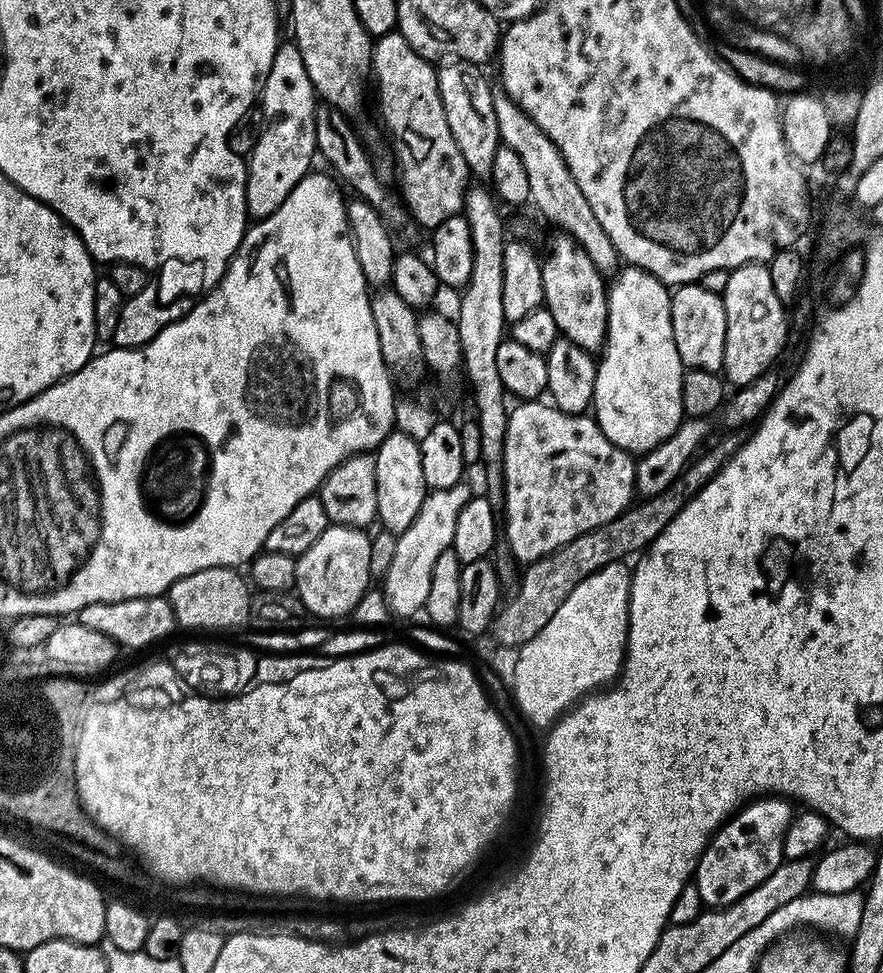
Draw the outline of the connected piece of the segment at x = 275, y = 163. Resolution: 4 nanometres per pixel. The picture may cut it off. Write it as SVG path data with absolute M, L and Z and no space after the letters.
M284 42L274 54L274 66L264 83L264 129L252 148L252 157L247 157L248 181L246 182L246 206L249 217L264 220L282 202L286 202L290 190L302 182L302 178L313 171L312 159L317 159L315 142L315 116L318 109L316 87L306 74L302 54L295 43Z

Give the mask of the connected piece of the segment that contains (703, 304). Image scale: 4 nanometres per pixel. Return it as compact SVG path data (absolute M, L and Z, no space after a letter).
M698 282L679 285L672 292L670 318L674 322L674 343L678 345L678 358L682 358L685 369L697 368L719 373L724 367L724 355L726 354L726 306L723 295L706 290Z

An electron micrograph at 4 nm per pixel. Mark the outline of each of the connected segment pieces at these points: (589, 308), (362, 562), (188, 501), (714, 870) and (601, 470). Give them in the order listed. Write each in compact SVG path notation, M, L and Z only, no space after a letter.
M557 231L548 253L543 253L540 269L542 270L542 290L544 291L543 307L554 314L554 322L558 326L560 336L574 342L574 346L582 346L582 350L596 354L604 347L606 330L608 329L608 290L605 277L590 262L590 254L580 248L578 242L566 232Z
M332 524L300 556L296 557L295 595L304 603L305 613L332 620L335 616L351 617L360 599L370 590L374 577L370 570L372 536L363 528Z
M172 428L172 432L164 432L148 452L144 452L144 460L140 460L140 472L136 472L136 496L140 496L140 508L144 508L144 516L152 520L152 524L160 524L160 528L188 528L188 524L196 524L200 520L200 512L208 508L208 492L212 492L212 472L216 472L216 456L212 456L212 444L208 444L208 436L200 436L196 428Z
M762 796L744 805L716 831L694 873L694 882L702 902L709 909L725 908L738 902L754 886L766 882L774 870L784 863L784 835L790 826L794 808L787 799Z
M543 399L525 400L509 411L504 443L504 506L502 540L512 551L513 561L527 566L549 556L579 535L618 518L634 504L636 460L602 434L588 414L564 412Z

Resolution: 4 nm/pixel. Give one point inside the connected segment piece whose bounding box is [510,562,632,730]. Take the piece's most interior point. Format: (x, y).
(581, 650)

